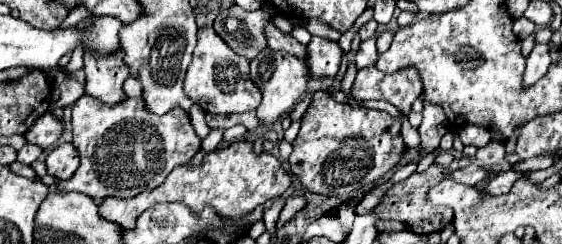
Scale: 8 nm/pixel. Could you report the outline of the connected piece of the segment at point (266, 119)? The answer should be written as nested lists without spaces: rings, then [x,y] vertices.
[[[269,49],[269,51],[261,51],[261,55],[257,55],[257,59],[251,61],[251,77],[263,95],[259,107],[255,109],[257,117],[259,117],[259,125],[273,127],[287,111],[291,111],[291,107],[297,103],[297,99],[305,93],[307,81],[309,81],[309,69],[305,63],[297,61],[297,57],[293,57],[293,55],[275,53]]]

